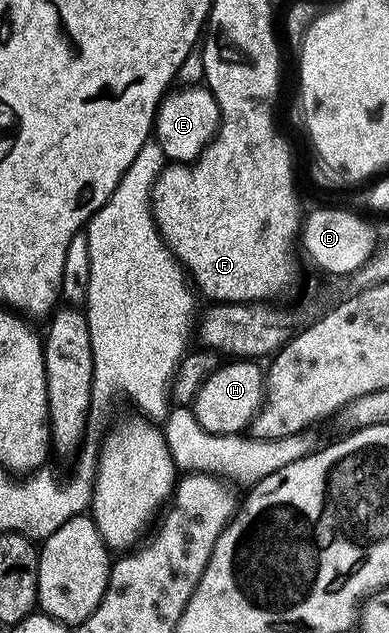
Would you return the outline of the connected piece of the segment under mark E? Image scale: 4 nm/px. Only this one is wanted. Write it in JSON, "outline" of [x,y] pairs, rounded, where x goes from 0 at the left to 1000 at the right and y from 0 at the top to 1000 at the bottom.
{"outline":[[[527,133],[478,134],[470,141],[440,139],[416,148],[416,158],[406,163],[406,174],[396,179],[393,215],[406,231],[416,234],[429,256],[437,258],[494,258],[540,229],[545,218],[560,212],[560,196],[571,191],[571,177]]]}

